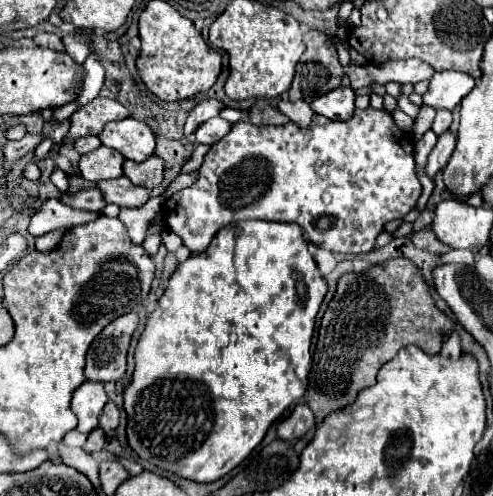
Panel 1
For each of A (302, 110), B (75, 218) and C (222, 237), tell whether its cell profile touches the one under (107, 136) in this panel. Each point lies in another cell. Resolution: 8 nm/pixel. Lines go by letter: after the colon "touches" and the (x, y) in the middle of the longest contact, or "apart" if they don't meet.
A: apart
B: apart
C: apart

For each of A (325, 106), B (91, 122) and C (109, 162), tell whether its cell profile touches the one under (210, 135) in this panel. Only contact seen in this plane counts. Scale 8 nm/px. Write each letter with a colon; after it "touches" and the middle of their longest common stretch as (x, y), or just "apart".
A: apart
B: apart
C: apart

